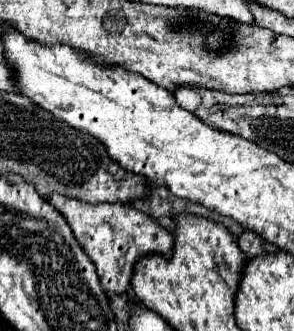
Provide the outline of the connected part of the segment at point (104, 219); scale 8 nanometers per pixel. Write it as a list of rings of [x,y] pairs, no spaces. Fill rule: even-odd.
[[[50,195],[48,203],[62,213],[66,223],[72,227],[72,233],[80,247],[86,251],[86,255],[96,265],[96,271],[100,275],[100,283],[106,291],[114,293],[126,293],[132,281],[132,267],[138,257],[148,253],[162,253],[164,257],[170,257],[172,253],[172,235],[168,229],[158,225],[152,217],[144,215],[142,211],[136,211],[128,203],[84,203],[66,195]]]

